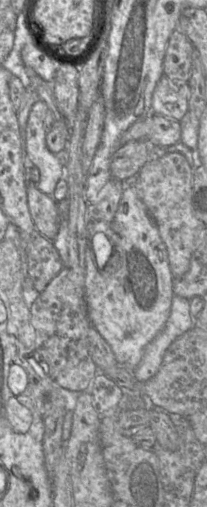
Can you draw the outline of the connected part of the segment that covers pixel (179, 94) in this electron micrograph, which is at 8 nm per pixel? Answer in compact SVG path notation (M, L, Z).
M163 74L152 94L152 113L180 121L189 110L189 97L188 83L176 83Z

